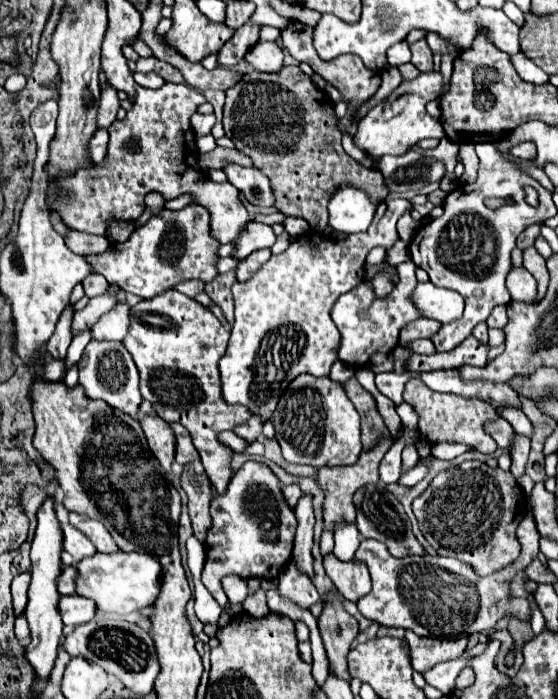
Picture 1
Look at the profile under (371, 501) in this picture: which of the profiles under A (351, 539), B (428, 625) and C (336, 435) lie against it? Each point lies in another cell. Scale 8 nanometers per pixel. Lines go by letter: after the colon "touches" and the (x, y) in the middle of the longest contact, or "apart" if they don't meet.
A: touches (358, 531)
B: touches (390, 552)
C: apart

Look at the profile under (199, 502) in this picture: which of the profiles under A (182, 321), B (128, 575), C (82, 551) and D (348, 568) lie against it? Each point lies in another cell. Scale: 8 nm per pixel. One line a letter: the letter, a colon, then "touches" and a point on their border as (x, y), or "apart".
A: touches (206, 473)
B: apart
C: apart
D: apart

